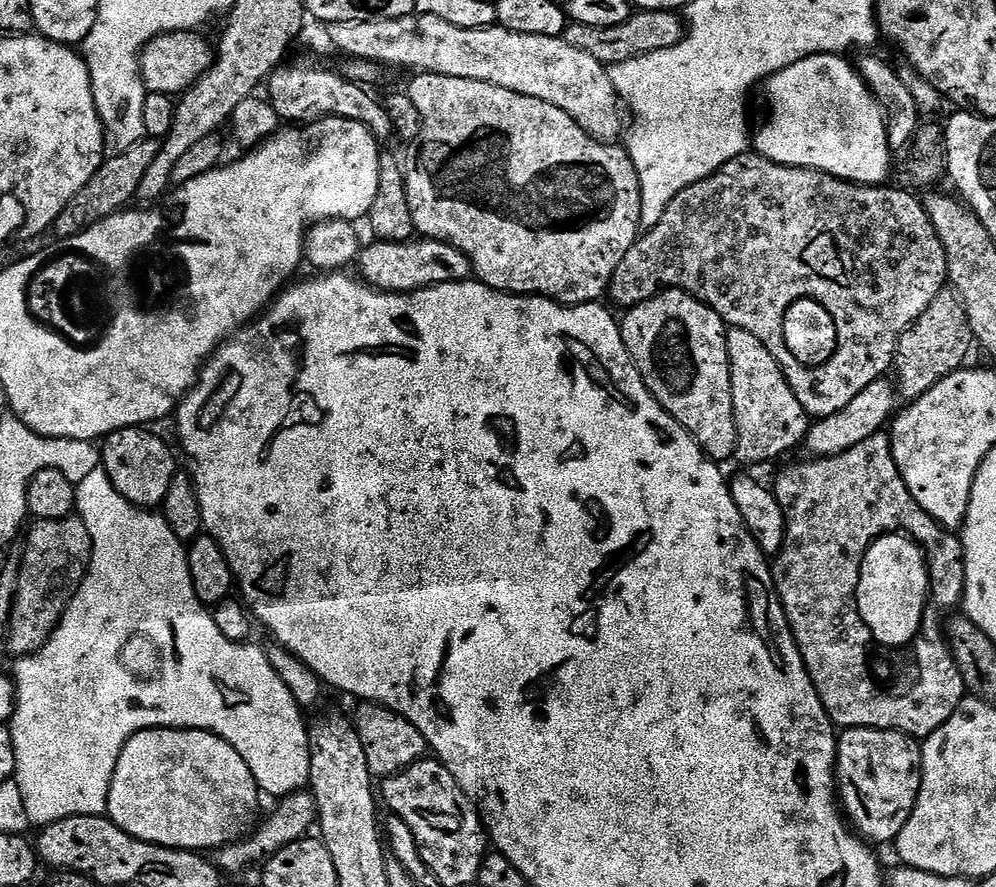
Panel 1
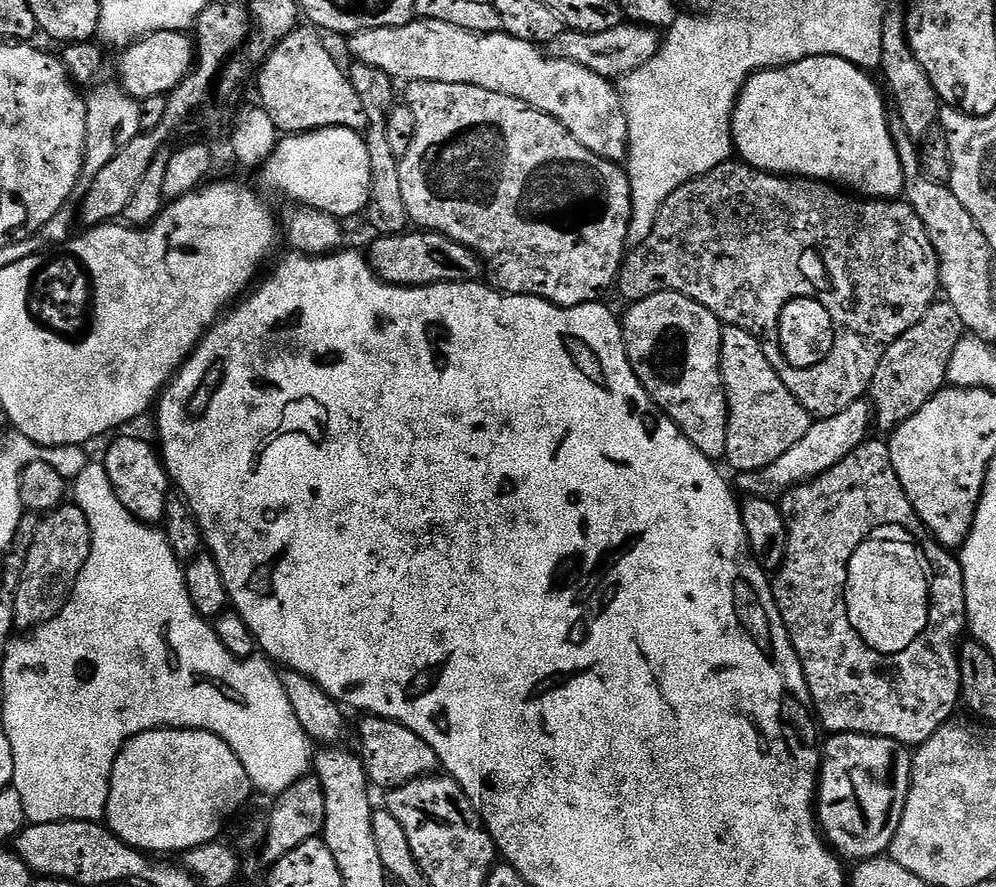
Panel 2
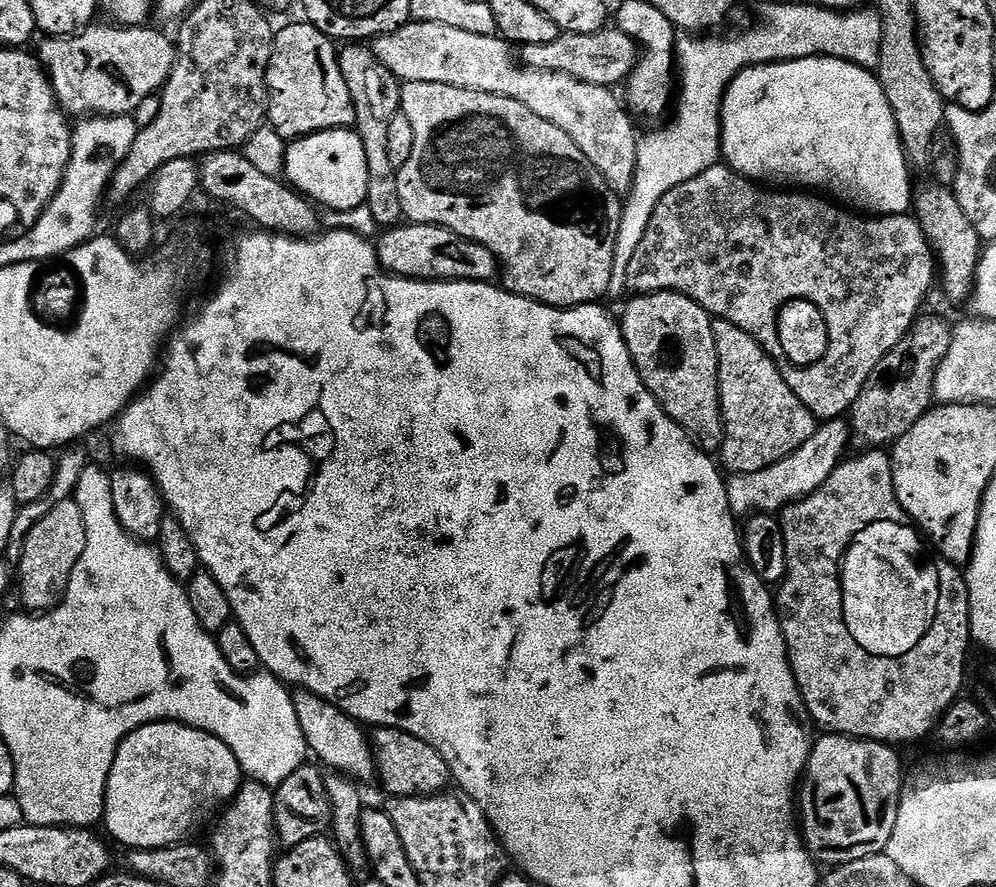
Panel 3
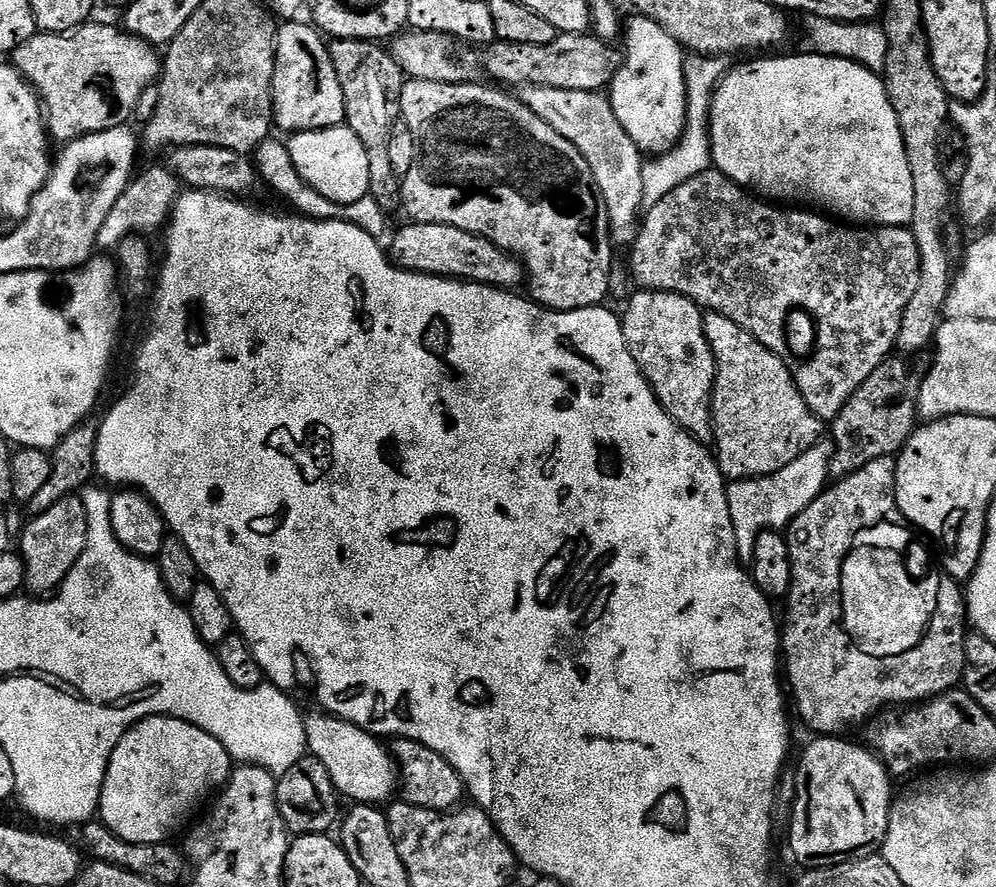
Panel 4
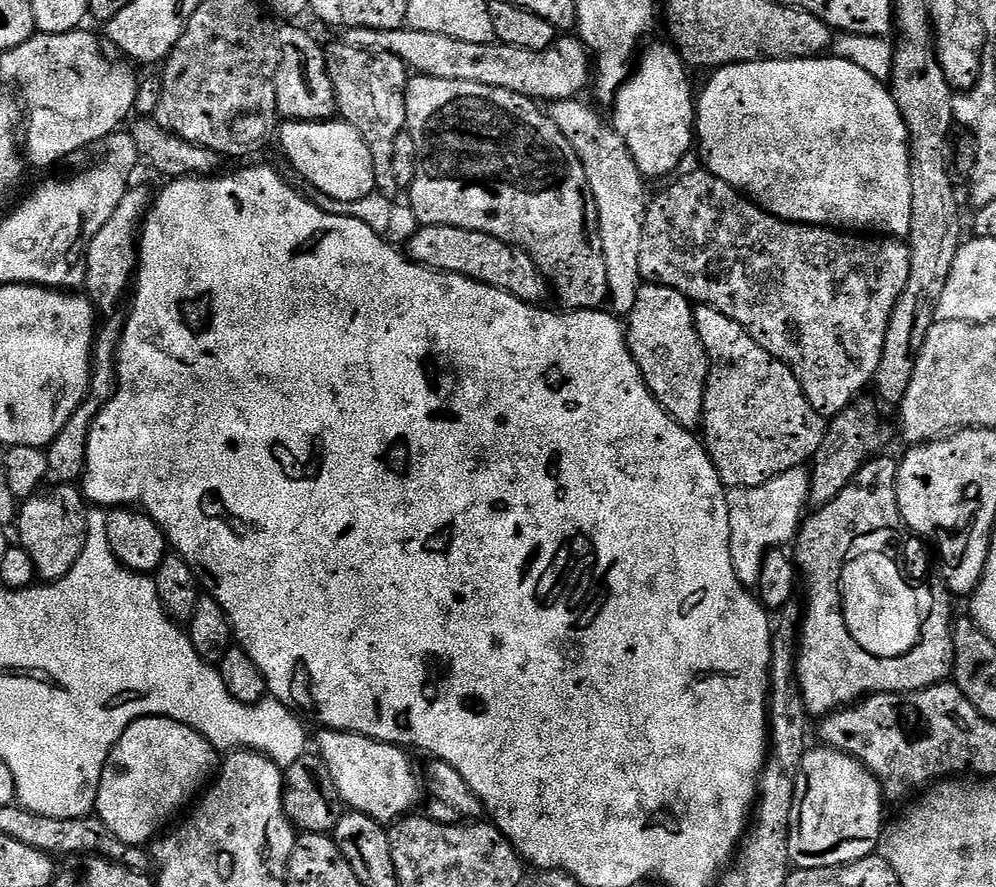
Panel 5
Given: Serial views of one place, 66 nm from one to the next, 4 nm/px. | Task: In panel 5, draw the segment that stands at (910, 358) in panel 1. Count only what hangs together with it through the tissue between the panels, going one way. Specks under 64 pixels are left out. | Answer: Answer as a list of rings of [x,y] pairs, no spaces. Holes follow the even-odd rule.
[[[857,399],[845,412],[831,417],[826,438],[810,464],[812,485],[808,499],[813,505],[829,504],[834,498],[838,498],[838,494],[842,494],[844,487],[864,466],[887,449],[884,447],[891,442],[892,432],[894,436],[893,425],[891,428],[886,421],[880,420],[879,410],[864,399]]]

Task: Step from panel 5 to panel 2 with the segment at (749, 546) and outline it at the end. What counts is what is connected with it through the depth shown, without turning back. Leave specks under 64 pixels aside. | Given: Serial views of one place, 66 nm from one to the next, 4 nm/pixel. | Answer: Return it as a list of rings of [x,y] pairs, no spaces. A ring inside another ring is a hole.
[[[861,398],[846,406],[833,416],[821,416],[806,430],[802,442],[790,446],[782,458],[777,458],[768,468],[760,472],[742,472],[735,478],[735,487],[741,493],[749,497],[763,496],[765,498],[775,497],[777,494],[783,494],[790,488],[795,488],[798,484],[803,484],[814,479],[815,476],[821,476],[826,470],[838,466],[842,458],[846,458],[853,452],[859,444],[863,444],[869,439],[870,433],[874,428],[874,409],[867,399]]]

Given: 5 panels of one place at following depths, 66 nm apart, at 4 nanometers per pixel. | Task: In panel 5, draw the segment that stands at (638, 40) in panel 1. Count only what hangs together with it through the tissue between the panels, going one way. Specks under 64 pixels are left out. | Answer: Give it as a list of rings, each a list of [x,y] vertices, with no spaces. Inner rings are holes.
[[[405,26],[394,30],[349,28],[343,33],[342,43],[346,46],[354,46],[354,50],[370,50],[382,54],[394,54],[394,58],[398,58],[402,63],[407,64],[413,73],[422,76],[478,82],[482,86],[494,86],[502,90],[510,90],[514,94],[522,94],[526,98],[537,102],[577,99],[581,95],[580,91],[587,84],[589,87],[594,76],[594,64],[590,59],[590,53],[578,38],[557,38],[546,50],[518,50],[514,46],[506,46],[499,42],[491,44],[458,42],[458,38],[446,38],[446,34],[426,34]]]

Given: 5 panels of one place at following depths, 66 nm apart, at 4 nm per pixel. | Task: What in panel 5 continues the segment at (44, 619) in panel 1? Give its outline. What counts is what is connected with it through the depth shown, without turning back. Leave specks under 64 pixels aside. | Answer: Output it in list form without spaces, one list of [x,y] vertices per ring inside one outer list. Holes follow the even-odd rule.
[[[62,484],[50,491],[54,492],[45,491],[31,496],[18,508],[19,547],[24,548],[30,558],[34,558],[36,575],[44,582],[61,580],[72,569],[74,562],[78,562],[88,537],[89,509],[84,508],[86,497],[83,491],[72,484]]]

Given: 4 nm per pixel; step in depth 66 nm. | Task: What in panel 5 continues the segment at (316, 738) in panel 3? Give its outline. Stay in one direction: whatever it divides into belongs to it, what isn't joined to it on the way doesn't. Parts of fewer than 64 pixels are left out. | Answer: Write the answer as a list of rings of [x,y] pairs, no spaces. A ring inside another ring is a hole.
[[[324,728],[321,733],[321,736],[314,740],[314,744],[320,747],[317,748],[318,755],[322,758],[322,762],[326,762],[326,766],[330,769],[330,778],[334,778],[334,786],[338,786],[338,794],[351,811],[366,814],[380,824],[388,826],[415,809],[412,807],[419,802],[420,792],[422,796],[422,776],[421,773],[420,776],[416,773],[416,768],[405,749],[357,732],[339,732],[333,728]]]

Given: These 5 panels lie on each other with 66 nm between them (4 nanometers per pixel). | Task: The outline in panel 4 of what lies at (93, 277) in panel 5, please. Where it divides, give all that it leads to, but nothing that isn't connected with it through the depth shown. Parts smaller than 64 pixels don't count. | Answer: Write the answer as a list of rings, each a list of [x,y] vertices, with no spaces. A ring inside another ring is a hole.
[[[162,164],[142,172],[128,184],[122,197],[118,198],[118,202],[106,216],[106,221],[102,224],[102,229],[96,239],[97,247],[101,251],[115,251],[130,235],[148,234],[152,228],[160,227],[161,229],[171,217],[182,191],[180,181],[172,171]]]

